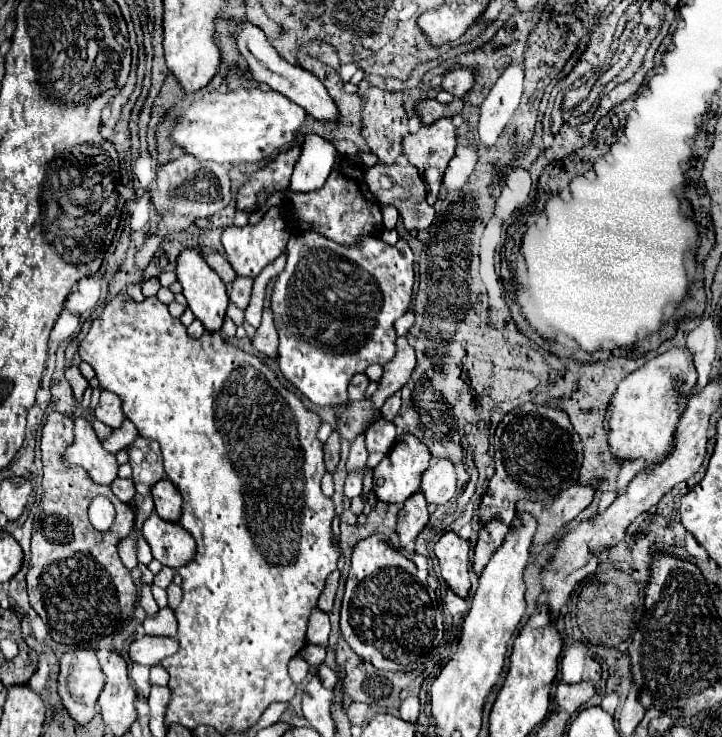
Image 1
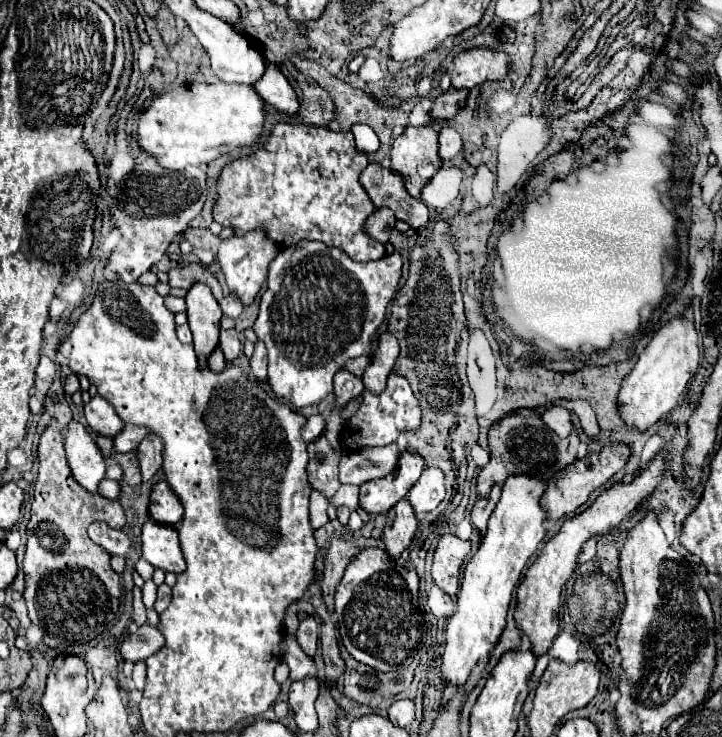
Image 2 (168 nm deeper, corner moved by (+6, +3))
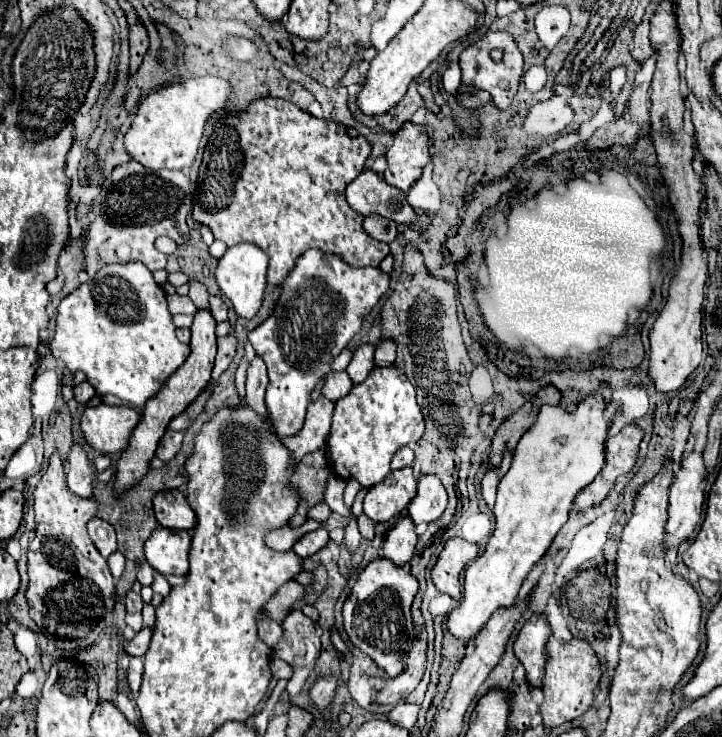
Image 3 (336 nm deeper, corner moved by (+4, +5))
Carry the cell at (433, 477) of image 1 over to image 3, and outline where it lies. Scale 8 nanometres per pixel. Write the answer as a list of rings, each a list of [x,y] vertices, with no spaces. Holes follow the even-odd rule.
[[[423,474],[419,478],[417,496],[407,506],[409,516],[413,516],[415,524],[433,522],[443,514],[445,506],[447,506],[447,492],[445,492],[445,486],[441,484],[439,476]]]

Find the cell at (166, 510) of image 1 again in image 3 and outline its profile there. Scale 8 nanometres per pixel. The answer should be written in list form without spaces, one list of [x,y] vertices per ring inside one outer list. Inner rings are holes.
[[[157,492],[157,496],[153,498],[153,508],[155,508],[155,516],[157,522],[165,528],[179,528],[179,530],[191,530],[197,524],[197,518],[191,510],[191,506],[187,504],[185,496],[181,492],[173,492],[175,494],[175,502],[169,504],[165,500],[165,492]]]

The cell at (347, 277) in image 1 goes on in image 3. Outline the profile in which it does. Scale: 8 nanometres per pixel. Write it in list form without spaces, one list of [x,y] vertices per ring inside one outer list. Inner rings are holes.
[[[311,248],[297,258],[293,272],[289,272],[289,278],[285,278],[281,284],[281,294],[271,316],[261,326],[251,330],[247,336],[255,352],[265,360],[269,370],[269,386],[265,394],[265,404],[267,404],[269,416],[275,420],[273,426],[277,428],[279,436],[291,436],[301,430],[311,392],[331,372],[331,362],[335,360],[335,356],[339,356],[341,350],[347,348],[347,344],[353,340],[353,336],[363,328],[363,322],[373,310],[373,306],[389,290],[389,280],[391,276],[383,272],[381,268],[375,268],[375,266],[353,268],[351,264],[345,264],[341,256],[325,254],[317,248]]]

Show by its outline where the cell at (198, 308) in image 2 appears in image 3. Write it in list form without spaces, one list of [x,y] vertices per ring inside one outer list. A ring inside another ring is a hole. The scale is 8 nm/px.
[[[199,308],[197,314],[195,314],[195,320],[191,324],[191,354],[189,358],[183,362],[183,366],[167,380],[165,388],[161,388],[161,392],[147,402],[145,406],[145,412],[137,424],[137,428],[133,430],[131,434],[131,440],[129,440],[129,446],[127,446],[127,452],[121,456],[119,464],[117,464],[117,492],[125,492],[125,488],[131,488],[135,482],[139,482],[147,470],[149,470],[149,462],[155,454],[155,448],[157,448],[157,442],[159,438],[163,436],[169,420],[173,416],[177,416],[181,410],[185,410],[187,404],[191,404],[201,390],[205,390],[209,378],[211,378],[211,370],[213,370],[213,360],[215,360],[215,354],[217,354],[217,336],[215,336],[215,318],[211,316],[211,310],[207,308]]]

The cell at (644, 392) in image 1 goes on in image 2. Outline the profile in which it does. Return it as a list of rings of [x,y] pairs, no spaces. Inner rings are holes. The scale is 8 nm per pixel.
[[[683,314],[661,324],[661,328],[655,332],[651,342],[639,356],[631,374],[623,380],[619,392],[619,412],[623,414],[625,422],[639,430],[645,430],[659,422],[659,418],[677,404],[689,380],[695,376],[699,364],[701,352],[693,318]]]

